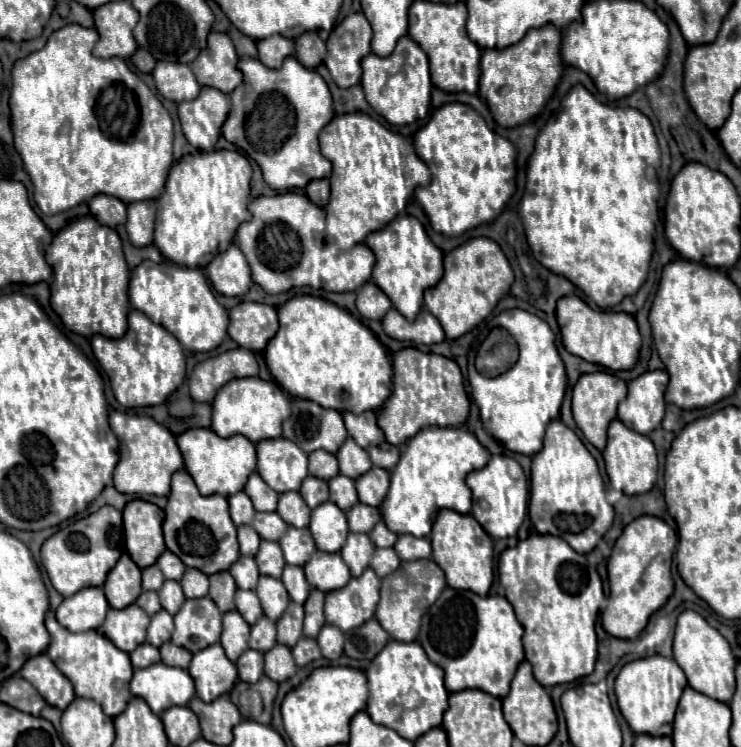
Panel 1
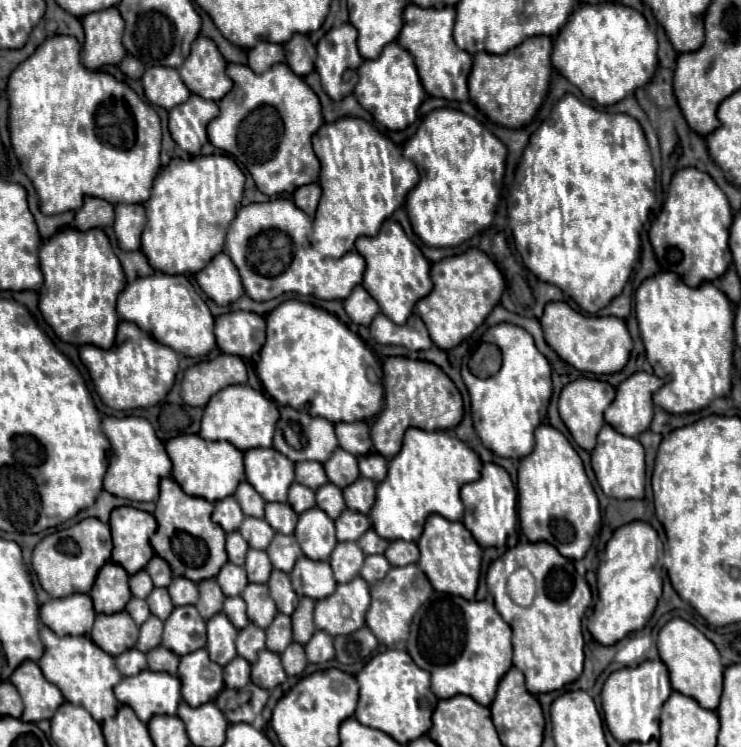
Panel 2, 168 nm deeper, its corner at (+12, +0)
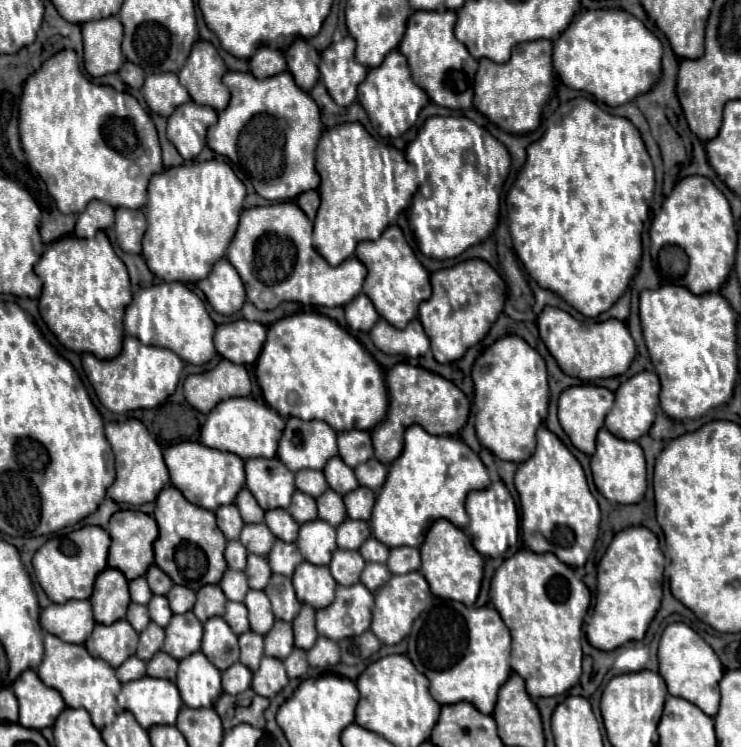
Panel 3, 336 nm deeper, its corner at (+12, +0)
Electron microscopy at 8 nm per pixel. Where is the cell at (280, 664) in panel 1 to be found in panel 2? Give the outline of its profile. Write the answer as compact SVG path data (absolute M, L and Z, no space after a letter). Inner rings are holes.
M268 649L260 651L258 661L252 665L252 683L262 689L274 689L286 681L286 673L280 665L280 657Z

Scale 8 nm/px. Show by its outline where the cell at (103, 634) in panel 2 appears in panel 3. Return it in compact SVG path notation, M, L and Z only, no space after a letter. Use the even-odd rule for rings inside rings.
M126 619L114 621L112 625L98 623L92 631L92 637L88 637L86 647L94 657L100 657L108 661L112 667L122 665L130 655L136 653L138 645L138 633L128 625Z

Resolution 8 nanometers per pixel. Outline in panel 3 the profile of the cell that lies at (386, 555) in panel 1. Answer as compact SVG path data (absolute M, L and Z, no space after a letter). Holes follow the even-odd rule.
M366 563L364 573L360 575L360 581L364 581L364 585L368 585L368 589L378 589L380 585L384 585L384 581L388 581L390 571L384 563Z

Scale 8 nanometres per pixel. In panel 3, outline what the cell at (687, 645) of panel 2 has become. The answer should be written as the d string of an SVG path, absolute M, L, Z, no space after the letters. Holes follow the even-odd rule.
M670 623L660 637L658 661L660 661L660 675L666 681L670 695L690 701L710 717L716 715L720 703L718 683L720 677L724 675L724 669L712 647L694 629L690 629L684 623Z

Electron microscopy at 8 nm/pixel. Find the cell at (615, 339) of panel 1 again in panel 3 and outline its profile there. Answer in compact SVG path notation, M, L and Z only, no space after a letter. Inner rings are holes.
M546 307L538 317L538 329L540 329L542 341L546 343L548 351L558 361L562 371L566 375L572 375L584 381L616 377L616 375L626 373L636 355L636 347L626 329L626 323L618 319L580 323L562 309Z

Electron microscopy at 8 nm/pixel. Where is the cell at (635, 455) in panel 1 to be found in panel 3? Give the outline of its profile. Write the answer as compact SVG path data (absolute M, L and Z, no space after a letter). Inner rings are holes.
M606 427L598 431L596 453L592 455L592 475L598 491L612 503L638 503L646 493L646 461L642 447L612 435Z

